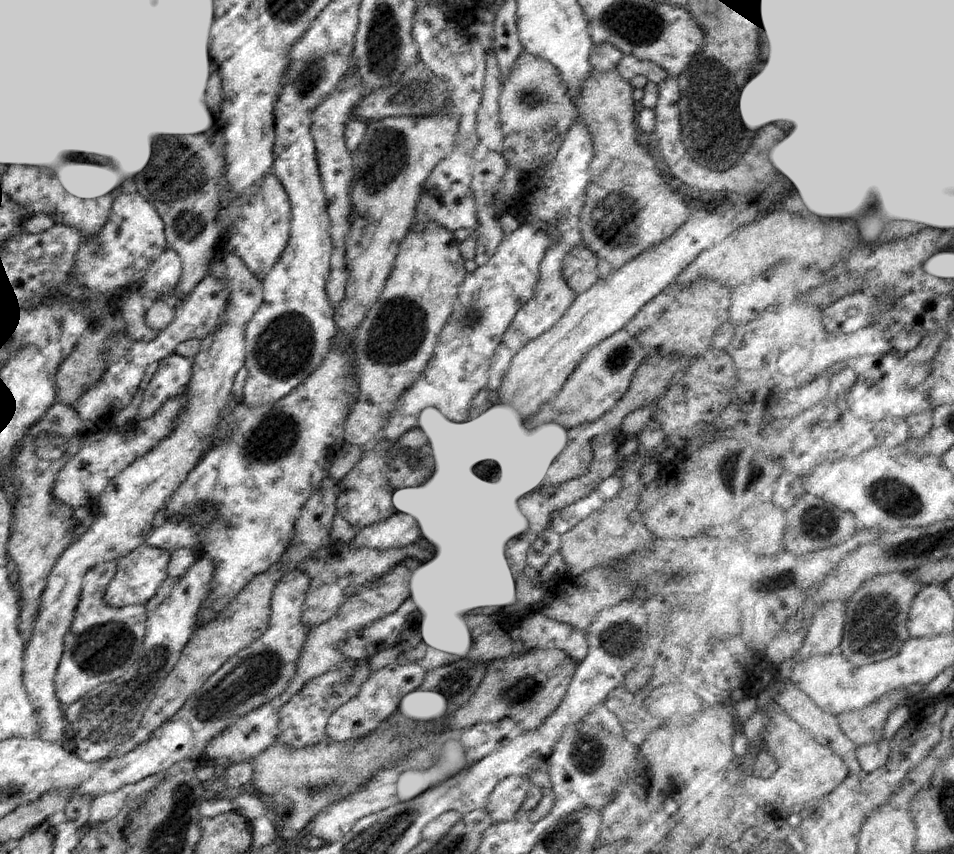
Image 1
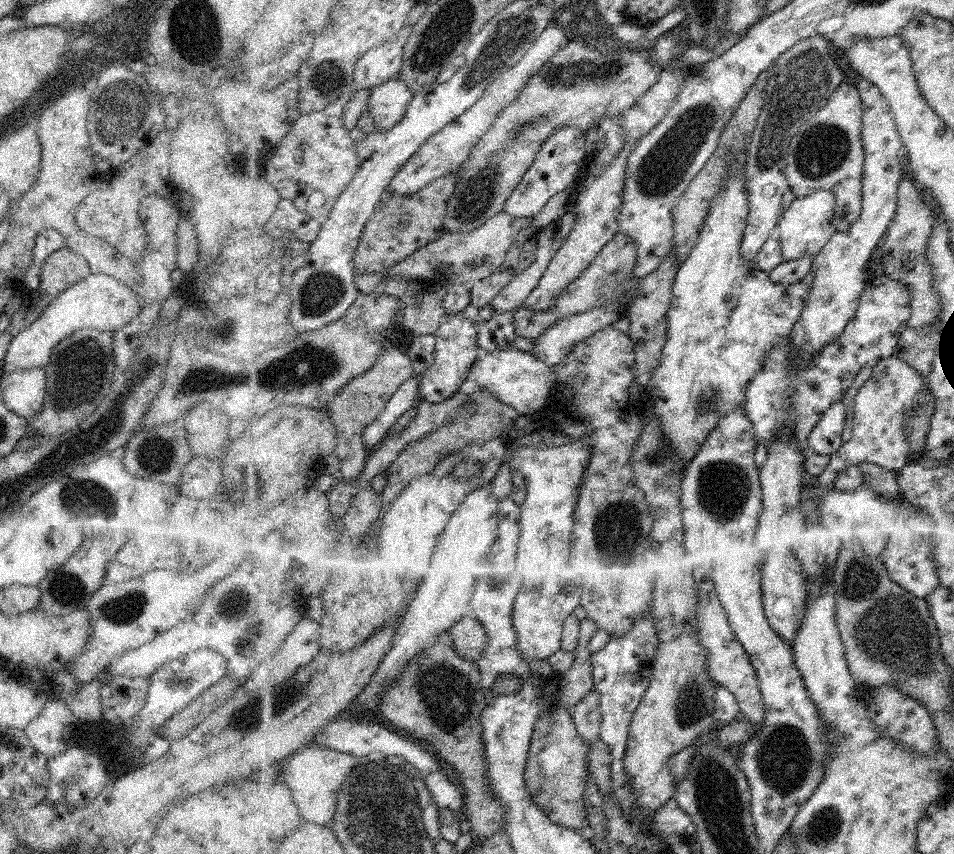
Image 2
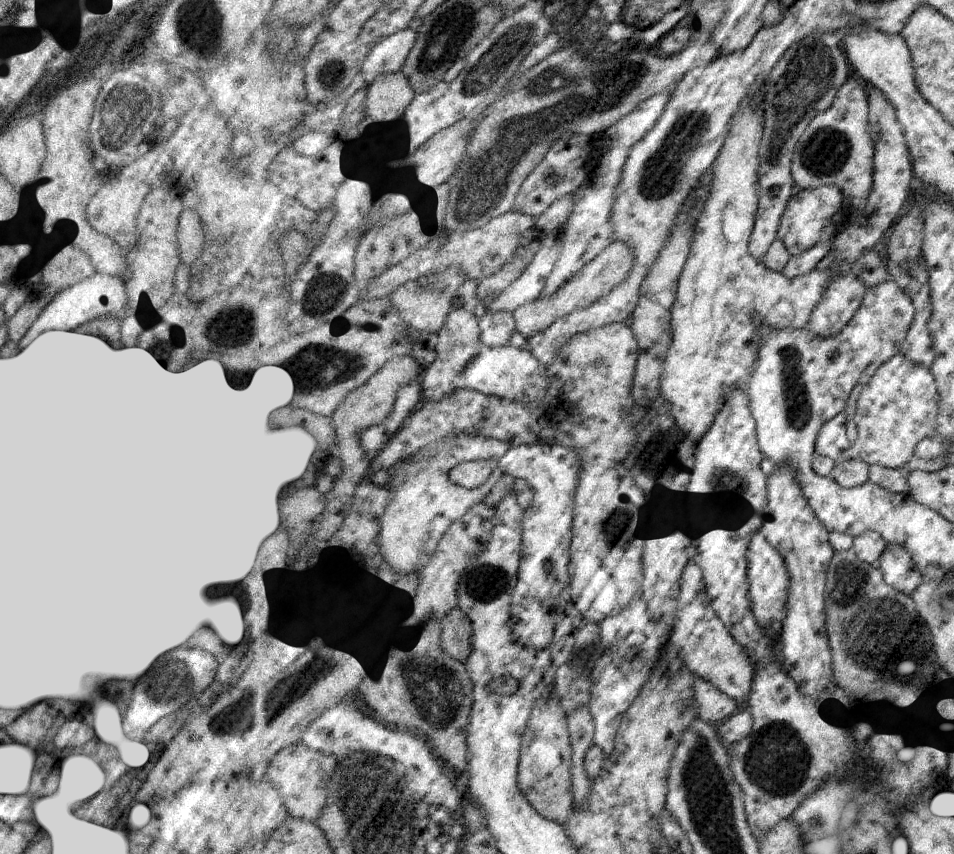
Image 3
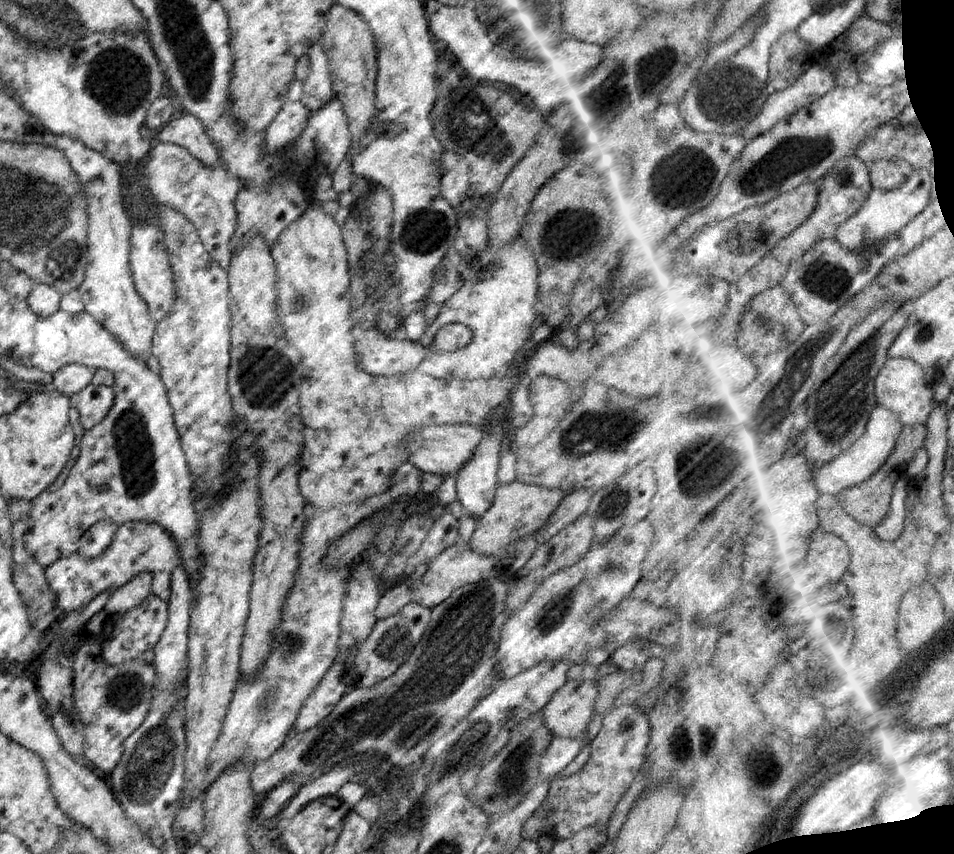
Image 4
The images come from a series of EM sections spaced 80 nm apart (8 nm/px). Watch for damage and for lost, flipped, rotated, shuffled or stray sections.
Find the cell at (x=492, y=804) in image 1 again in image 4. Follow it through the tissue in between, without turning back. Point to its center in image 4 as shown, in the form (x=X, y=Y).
(x=566, y=713)

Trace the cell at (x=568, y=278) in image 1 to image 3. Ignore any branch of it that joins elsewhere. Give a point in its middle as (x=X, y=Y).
(x=457, y=630)

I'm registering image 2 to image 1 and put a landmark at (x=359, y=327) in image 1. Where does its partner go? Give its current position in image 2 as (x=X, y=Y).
(x=659, y=526)

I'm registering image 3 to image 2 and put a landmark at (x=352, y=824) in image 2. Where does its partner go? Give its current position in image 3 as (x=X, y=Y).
(x=345, y=824)

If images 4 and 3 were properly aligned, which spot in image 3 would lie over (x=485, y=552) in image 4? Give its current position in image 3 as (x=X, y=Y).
(x=452, y=259)

